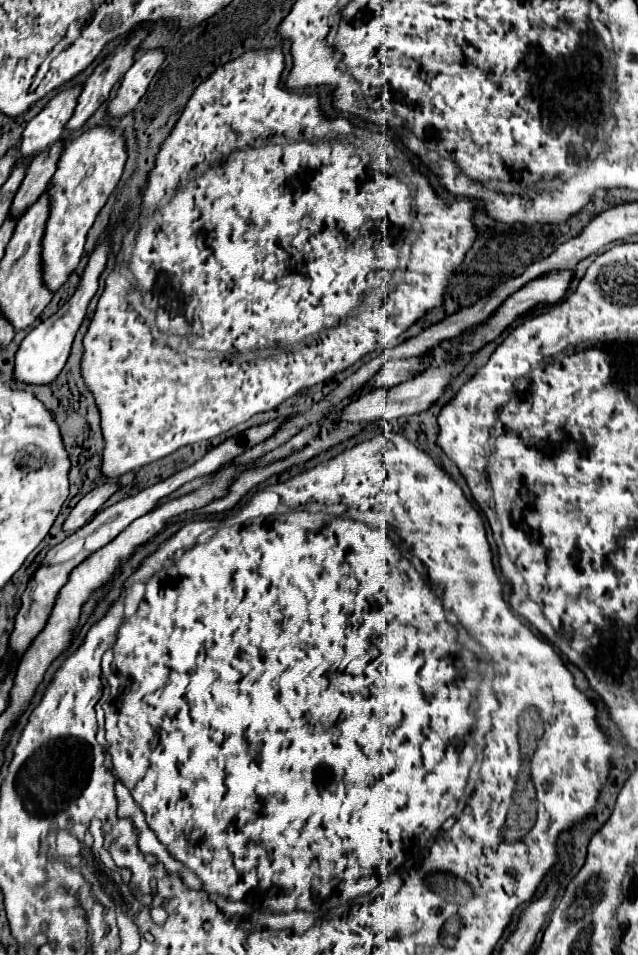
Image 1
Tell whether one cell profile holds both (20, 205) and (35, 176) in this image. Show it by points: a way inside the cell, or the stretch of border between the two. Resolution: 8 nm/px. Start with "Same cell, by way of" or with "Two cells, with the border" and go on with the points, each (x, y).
Same cell, by way of (24, 190)

